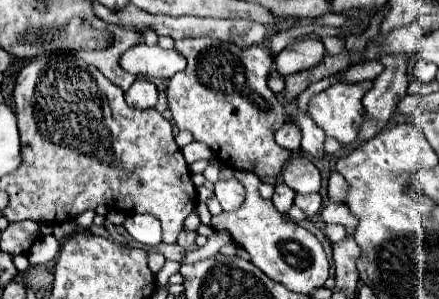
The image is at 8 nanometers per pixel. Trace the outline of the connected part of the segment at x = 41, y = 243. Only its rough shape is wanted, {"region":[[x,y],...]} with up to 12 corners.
{"region":[[52,234],[34,242],[28,260],[46,264],[56,258],[60,242]]}

